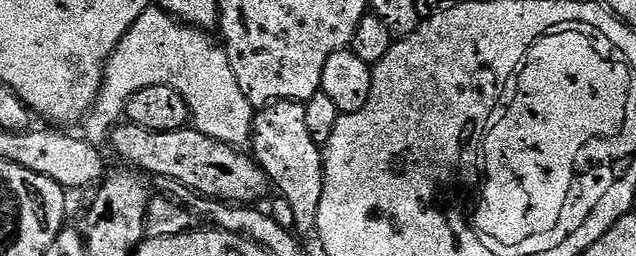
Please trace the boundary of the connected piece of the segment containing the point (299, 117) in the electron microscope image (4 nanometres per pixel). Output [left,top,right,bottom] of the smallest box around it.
[252,101,325,234]

